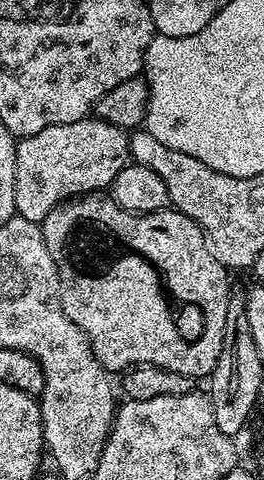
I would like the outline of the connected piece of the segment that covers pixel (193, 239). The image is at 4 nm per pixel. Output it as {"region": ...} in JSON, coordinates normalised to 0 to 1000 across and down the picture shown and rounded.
{"region":[[[371,398],[235,419],[174,448],[152,471],[163,498],[178,506],[178,523],[193,523],[193,540],[216,550],[216,579],[231,585],[231,646],[246,650],[254,665],[269,665],[269,673],[284,673],[284,681],[314,690],[314,698],[330,698],[360,748],[375,748],[375,756],[417,779],[455,779],[504,760],[617,765],[633,773],[678,773],[678,781],[735,790],[777,790],[803,779],[807,767],[830,756],[837,727],[860,717],[875,569],[830,548],[830,540],[814,540],[792,504],[777,500],[773,481],[727,456],[652,431],[606,435],[595,444],[489,444],[477,435],[458,435],[424,408]]]}

